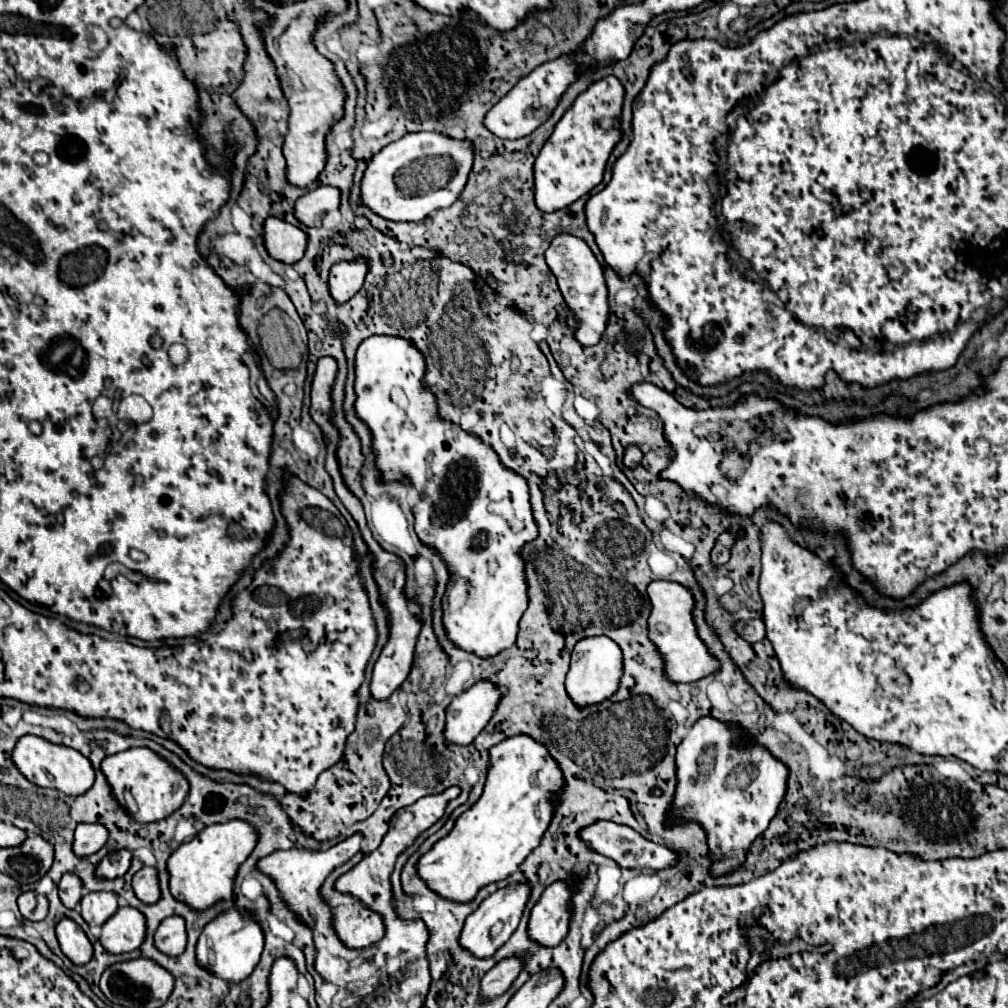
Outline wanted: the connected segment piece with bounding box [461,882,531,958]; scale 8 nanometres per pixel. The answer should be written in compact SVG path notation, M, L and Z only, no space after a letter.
M515 882L515 884L509 884L509 886L499 888L497 892L489 894L489 898L485 898L479 904L479 908L465 920L465 926L461 932L461 946L471 950L473 956L477 956L477 958L487 958L487 956L495 954L495 950L501 948L509 940L509 936L517 930L523 910L529 902L529 896L531 896L529 882Z

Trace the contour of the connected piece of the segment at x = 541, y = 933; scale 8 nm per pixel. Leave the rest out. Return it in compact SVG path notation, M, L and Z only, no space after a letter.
M581 878L555 880L531 910L529 936L545 946L557 946L569 932L573 918L573 896L575 886Z

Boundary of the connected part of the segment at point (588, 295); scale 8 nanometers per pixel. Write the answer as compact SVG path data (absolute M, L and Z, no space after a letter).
M559 234L553 238L551 246L547 248L545 260L557 278L557 284L563 292L565 302L579 318L579 330L577 330L575 338L583 346L597 344L605 330L605 324L607 324L609 306L607 306L607 286L605 286L605 278L603 278L603 268L597 262L595 254L581 238L575 238L571 234Z

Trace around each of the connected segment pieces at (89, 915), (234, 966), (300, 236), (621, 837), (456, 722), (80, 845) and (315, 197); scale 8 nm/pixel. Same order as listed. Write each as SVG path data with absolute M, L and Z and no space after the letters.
M103 890L91 892L81 898L81 914L91 928L101 926L103 922L107 922L107 918L111 918L111 914L115 914L117 904L119 904L119 894Z
M229 908L219 916L215 916L203 928L197 942L197 962L227 982L239 982L247 978L259 964L263 946L265 946L265 932L259 920L249 910Z
M269 216L265 220L265 246L269 254L281 262L295 264L303 258L307 250L307 234L281 218Z
M597 822L597 824L581 830L581 838L585 842L589 842L589 846L593 850L597 850L599 854L613 858L621 868L659 871L665 870L669 866L675 866L675 862L677 862L677 852L643 838L639 832L631 830L629 826L621 826L615 822Z
M483 680L455 696L447 708L445 738L463 746L471 744L495 714L499 698L503 698L503 690Z
M99 822L93 824L79 824L75 830L75 840L73 840L73 852L77 856L89 856L95 854L101 846L107 844L107 828L99 826Z
M319 186L301 196L295 204L295 216L305 226L321 226L321 220L327 212L337 210L341 202L341 190L335 186Z

